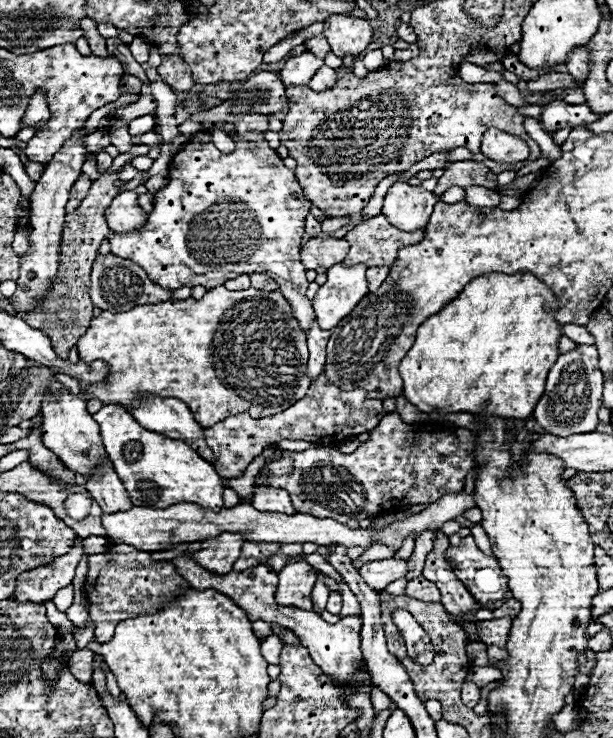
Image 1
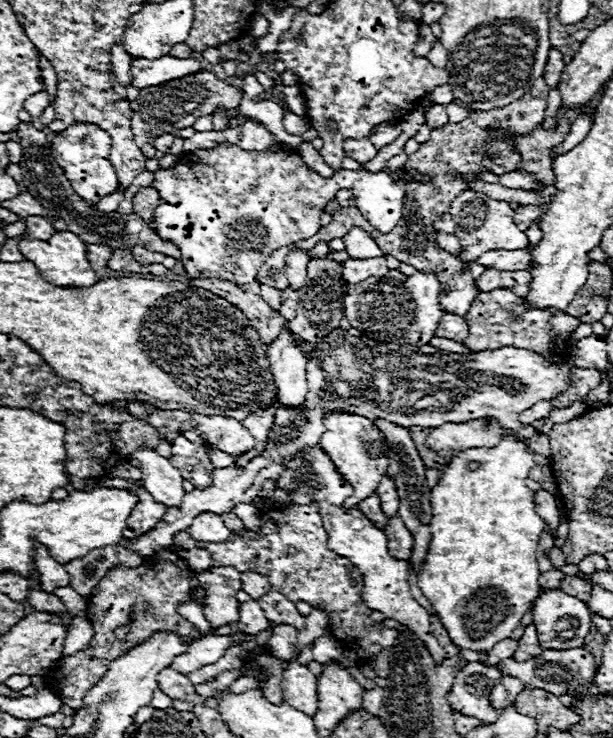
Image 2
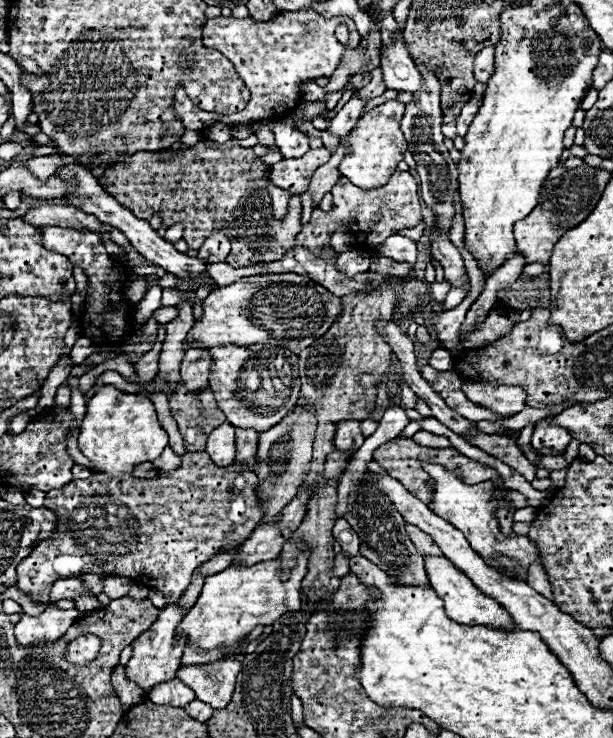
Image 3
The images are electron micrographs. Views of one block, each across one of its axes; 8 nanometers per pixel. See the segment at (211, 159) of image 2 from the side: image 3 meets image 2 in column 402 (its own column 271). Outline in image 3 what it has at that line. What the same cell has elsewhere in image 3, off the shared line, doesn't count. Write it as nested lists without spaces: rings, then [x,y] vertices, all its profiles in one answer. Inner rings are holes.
[[[272,184],[268,188],[268,192],[270,192],[270,198],[272,198],[274,216],[276,218],[282,218],[286,214],[286,206],[288,206],[288,200],[290,200],[292,194],[286,192],[286,190],[282,190],[282,188],[278,188],[278,186],[272,186]]]

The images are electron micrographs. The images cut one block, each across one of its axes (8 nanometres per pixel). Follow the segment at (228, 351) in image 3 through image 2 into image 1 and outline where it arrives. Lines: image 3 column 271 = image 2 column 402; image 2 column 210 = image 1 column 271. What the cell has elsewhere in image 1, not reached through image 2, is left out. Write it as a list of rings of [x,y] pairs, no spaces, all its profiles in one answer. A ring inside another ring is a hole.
[[[256,486],[252,506],[260,512],[296,512],[288,492],[272,486]]]

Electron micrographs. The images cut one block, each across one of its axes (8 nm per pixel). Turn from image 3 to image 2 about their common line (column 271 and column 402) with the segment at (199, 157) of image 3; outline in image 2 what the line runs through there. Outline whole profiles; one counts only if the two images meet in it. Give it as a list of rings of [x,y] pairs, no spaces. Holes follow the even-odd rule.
[[[544,78],[536,80],[536,84],[530,88],[530,92],[524,94],[524,98],[512,102],[510,106],[504,106],[500,110],[492,110],[492,112],[472,112],[466,120],[458,122],[458,124],[446,124],[444,128],[432,130],[430,140],[420,144],[420,148],[408,156],[408,162],[402,166],[406,170],[414,170],[414,172],[428,172],[428,176],[432,176],[432,184],[416,184],[416,182],[406,182],[408,188],[408,196],[406,196],[406,206],[402,212],[402,218],[398,220],[398,224],[388,232],[388,234],[380,234],[378,230],[374,230],[370,226],[370,222],[360,214],[358,208],[342,208],[340,212],[332,214],[332,222],[328,226],[322,226],[320,232],[308,240],[300,240],[296,244],[288,244],[280,250],[276,250],[260,268],[258,272],[257,282],[272,286],[278,290],[284,290],[289,286],[284,272],[282,272],[282,260],[286,258],[288,252],[292,252],[294,248],[302,248],[302,250],[310,250],[316,246],[318,240],[326,240],[330,242],[332,238],[342,238],[350,228],[358,226],[364,228],[374,240],[376,244],[380,244],[380,250],[384,254],[394,256],[400,262],[412,264],[416,266],[420,272],[432,272],[438,276],[440,284],[442,284],[442,292],[440,292],[440,304],[446,312],[454,312],[458,316],[464,316],[470,310],[470,302],[472,298],[478,294],[478,290],[474,288],[474,278],[468,270],[468,264],[462,262],[458,256],[452,256],[450,252],[444,252],[438,244],[436,244],[436,228],[434,228],[434,220],[442,214],[448,214],[450,202],[468,188],[468,180],[478,180],[482,172],[492,172],[496,176],[502,176],[504,172],[514,172],[518,170],[522,156],[516,152],[514,140],[502,140],[498,136],[490,136],[490,128],[492,130],[504,130],[510,132],[514,138],[516,136],[524,136],[528,134],[532,128],[536,128],[538,124],[542,124],[544,120],[544,110],[546,110],[546,98],[548,98],[550,88],[546,86]]]

